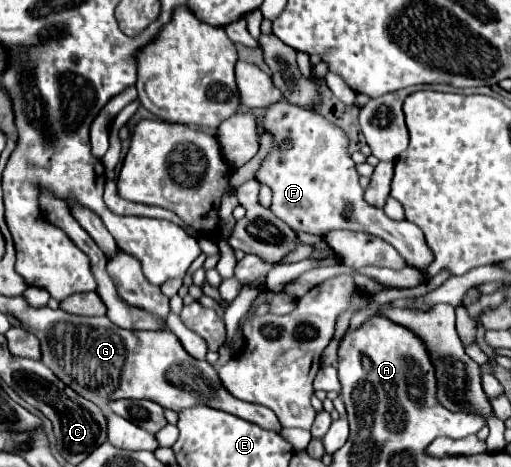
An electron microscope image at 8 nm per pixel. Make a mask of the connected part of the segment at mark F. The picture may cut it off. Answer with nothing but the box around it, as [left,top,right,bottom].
[255,101,433,271]

